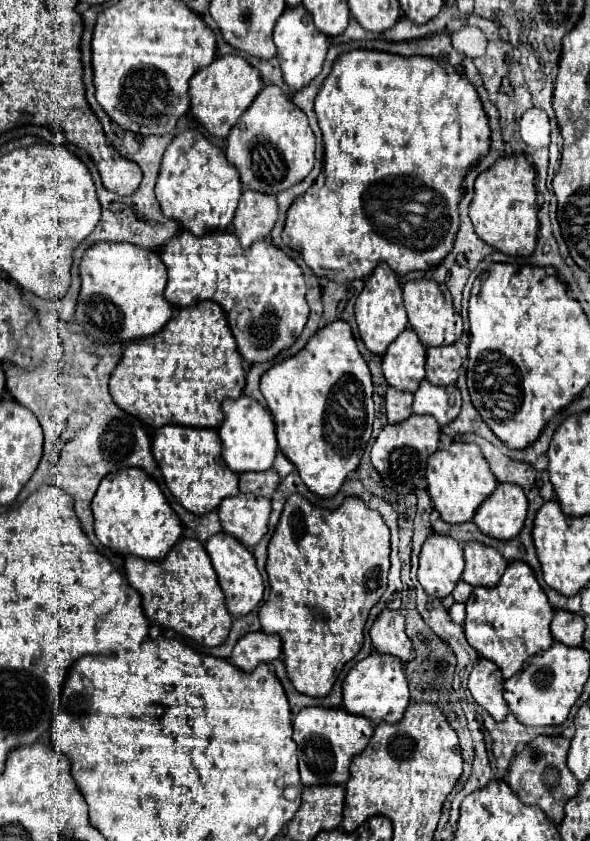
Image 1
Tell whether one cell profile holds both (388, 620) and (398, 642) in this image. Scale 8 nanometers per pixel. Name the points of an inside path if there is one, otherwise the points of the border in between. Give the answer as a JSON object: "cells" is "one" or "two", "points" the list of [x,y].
{"cells":"one","points":[[382,632],[397,643]]}

